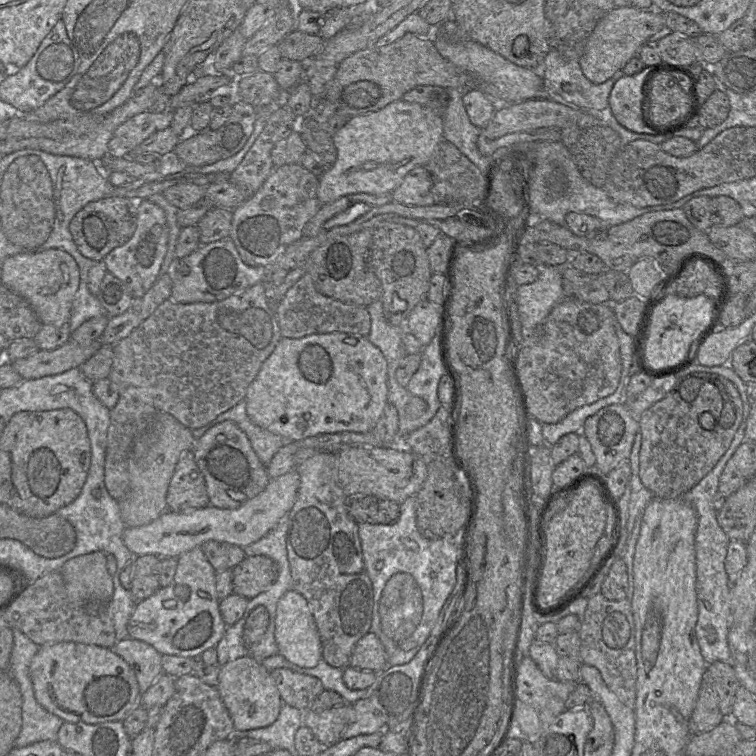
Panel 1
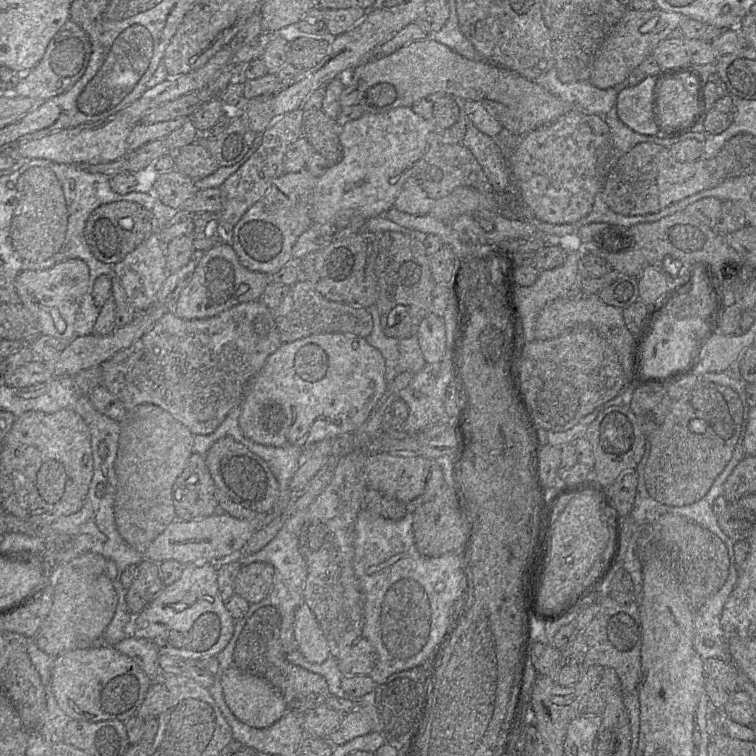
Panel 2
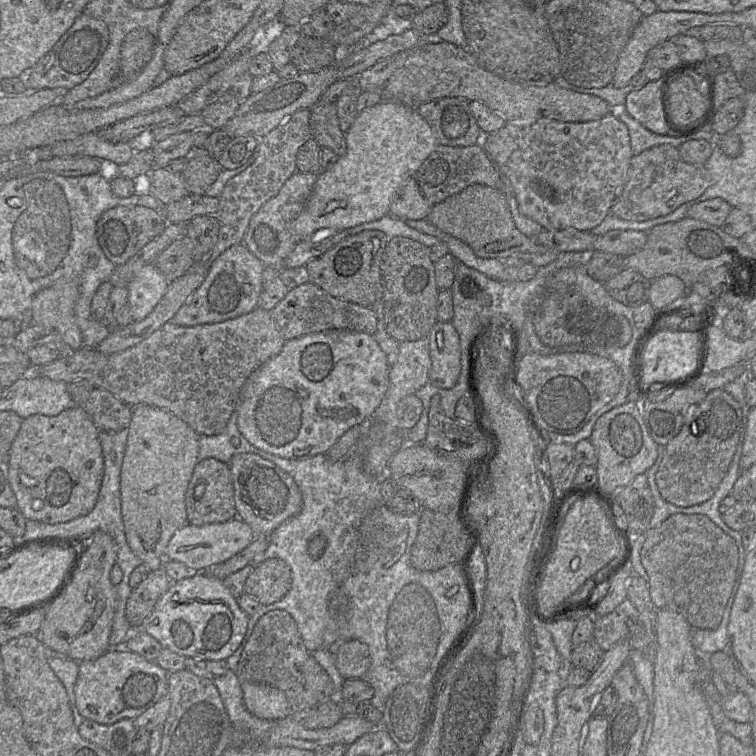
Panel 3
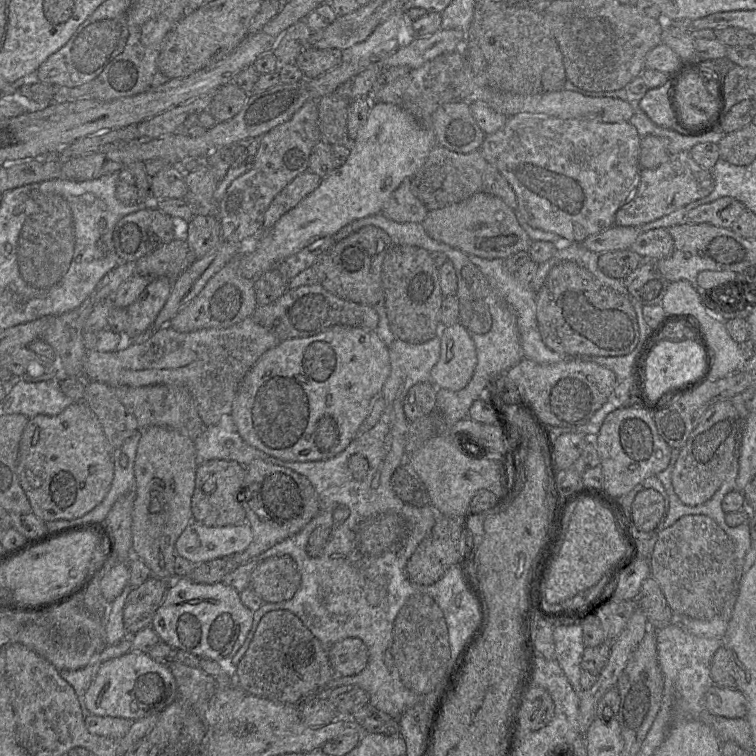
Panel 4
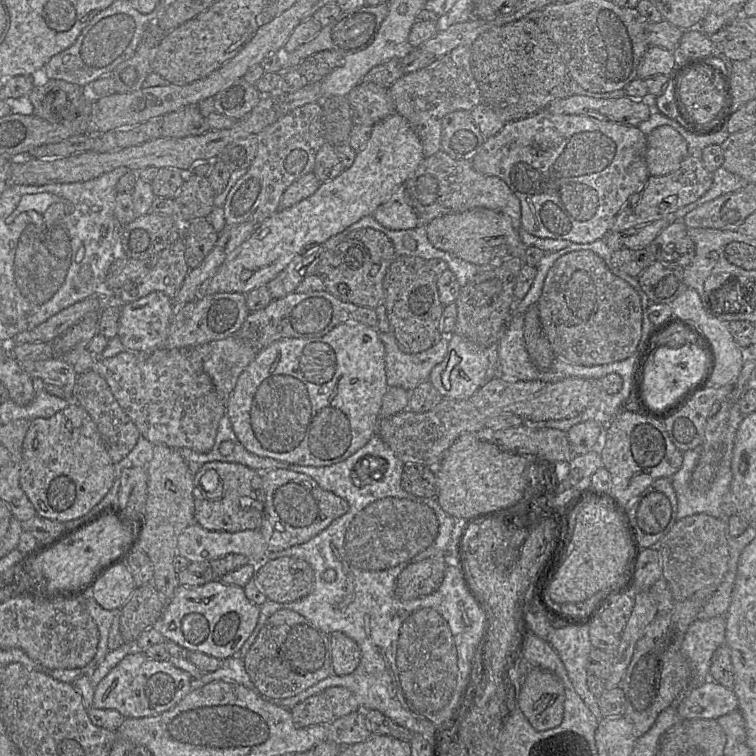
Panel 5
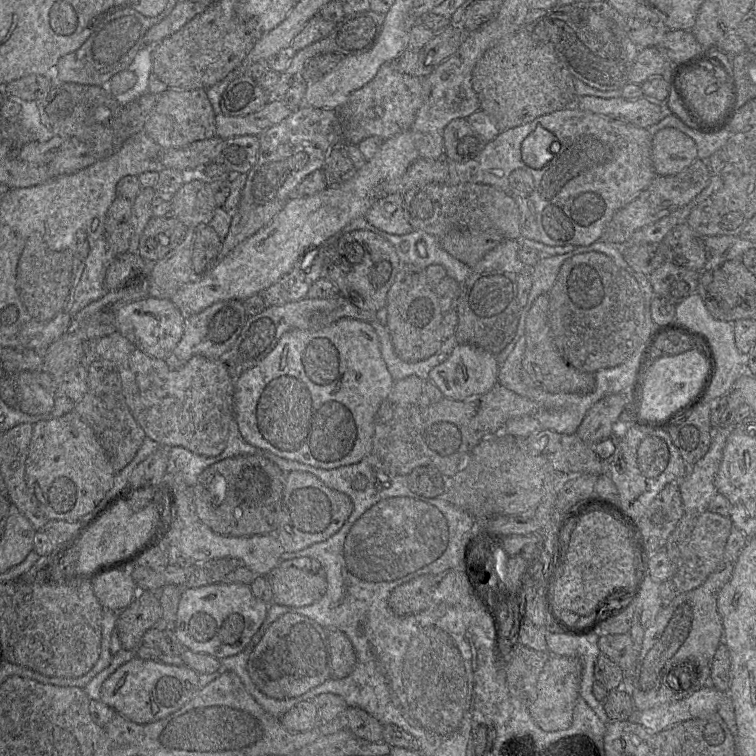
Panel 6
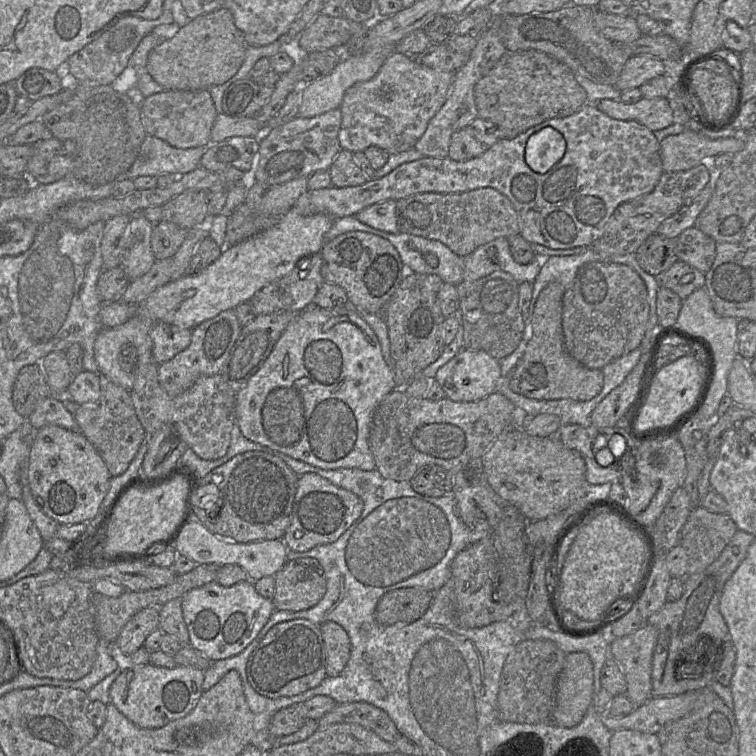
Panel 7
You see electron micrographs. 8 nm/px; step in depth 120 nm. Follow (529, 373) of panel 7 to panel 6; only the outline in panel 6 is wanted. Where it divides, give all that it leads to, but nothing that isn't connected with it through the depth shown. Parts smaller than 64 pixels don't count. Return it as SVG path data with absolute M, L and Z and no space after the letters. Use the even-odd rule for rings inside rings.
M542 294L535 299L525 321L526 347L522 359L522 380L528 387L541 388L550 393L588 394L596 386L595 375L569 365L559 353L548 320L549 297Z

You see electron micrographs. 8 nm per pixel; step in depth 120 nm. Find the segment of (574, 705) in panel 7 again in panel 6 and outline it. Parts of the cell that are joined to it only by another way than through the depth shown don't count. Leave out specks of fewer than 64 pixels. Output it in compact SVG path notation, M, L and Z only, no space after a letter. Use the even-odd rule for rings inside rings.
M550 656L537 682L537 696L528 706L536 724L546 732L565 730L572 723L573 710L579 697L582 664L575 656Z

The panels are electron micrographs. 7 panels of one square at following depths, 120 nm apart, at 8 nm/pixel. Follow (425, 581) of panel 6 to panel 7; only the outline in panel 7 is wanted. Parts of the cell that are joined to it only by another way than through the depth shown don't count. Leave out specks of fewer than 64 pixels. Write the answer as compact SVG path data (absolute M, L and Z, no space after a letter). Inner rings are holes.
M416 587L391 590L378 601L374 619L382 626L414 622L425 614L433 597L434 593Z

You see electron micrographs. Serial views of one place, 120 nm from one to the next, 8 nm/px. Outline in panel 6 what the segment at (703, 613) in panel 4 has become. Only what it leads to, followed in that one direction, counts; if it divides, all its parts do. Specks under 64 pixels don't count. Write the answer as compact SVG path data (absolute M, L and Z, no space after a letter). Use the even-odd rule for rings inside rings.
M708 510L685 512L665 545L669 559L675 564L675 574L671 579L679 592L687 592L701 586L715 571L721 563L732 526L730 517Z

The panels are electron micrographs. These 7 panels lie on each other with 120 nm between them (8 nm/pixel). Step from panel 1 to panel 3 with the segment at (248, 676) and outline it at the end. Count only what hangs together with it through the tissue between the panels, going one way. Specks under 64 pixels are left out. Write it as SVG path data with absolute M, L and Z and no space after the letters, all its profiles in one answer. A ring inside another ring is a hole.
M251 682L241 683L245 708L264 720L280 720L290 716L291 709L284 693L278 688Z

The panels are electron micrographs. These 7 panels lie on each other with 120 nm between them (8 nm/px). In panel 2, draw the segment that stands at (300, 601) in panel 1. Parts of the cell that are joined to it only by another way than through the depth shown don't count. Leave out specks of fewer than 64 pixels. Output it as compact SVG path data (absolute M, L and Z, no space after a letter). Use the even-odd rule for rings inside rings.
M305 602L295 611L294 637L297 650L307 661L320 664L330 656L323 631Z

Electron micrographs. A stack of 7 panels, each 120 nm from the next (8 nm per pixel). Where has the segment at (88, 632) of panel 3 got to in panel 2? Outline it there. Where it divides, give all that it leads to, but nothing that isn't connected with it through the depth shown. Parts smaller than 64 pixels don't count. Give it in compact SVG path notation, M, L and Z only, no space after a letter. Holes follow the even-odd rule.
M88 552L58 564L52 581L53 603L34 637L35 644L41 651L57 657L74 649L100 643L115 614L118 600L112 579L106 572L106 560L101 554Z

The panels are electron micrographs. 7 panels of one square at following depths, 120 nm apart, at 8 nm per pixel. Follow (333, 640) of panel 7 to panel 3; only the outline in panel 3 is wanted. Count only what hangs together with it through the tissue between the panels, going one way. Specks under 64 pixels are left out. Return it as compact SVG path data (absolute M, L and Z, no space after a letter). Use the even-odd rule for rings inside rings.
M352 639L335 647L335 666L344 679L362 678L371 666L371 655L367 644Z

